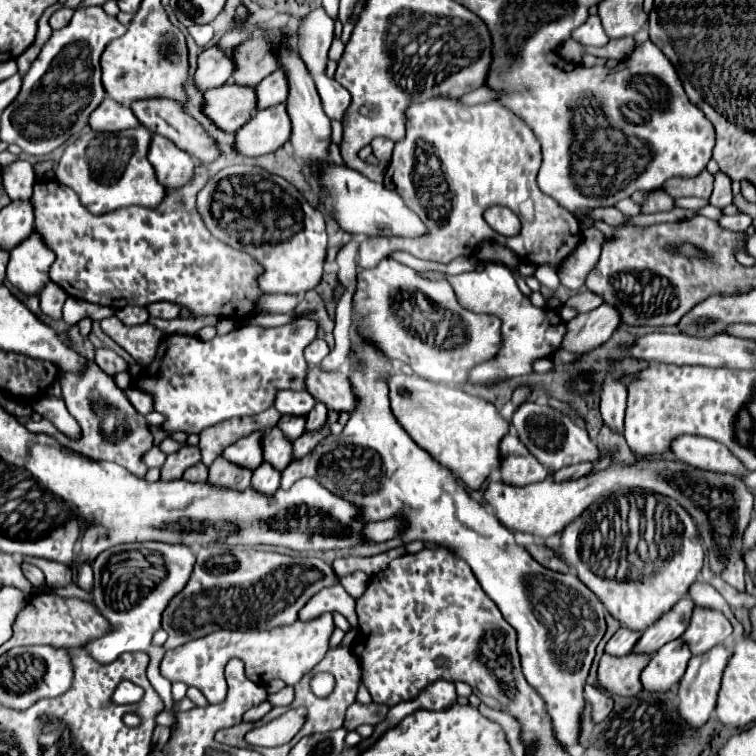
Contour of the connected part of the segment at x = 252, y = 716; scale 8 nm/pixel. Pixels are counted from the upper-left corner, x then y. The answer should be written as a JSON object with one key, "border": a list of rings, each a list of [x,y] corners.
{"border":[[[268,702],[258,704],[256,708],[252,708],[252,710],[248,710],[248,712],[244,714],[244,720],[246,720],[246,722],[258,722],[268,710],[270,710],[270,704],[268,704]]]}

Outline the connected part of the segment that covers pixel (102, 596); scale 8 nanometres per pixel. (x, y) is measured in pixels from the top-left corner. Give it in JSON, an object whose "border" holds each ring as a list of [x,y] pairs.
{"border":[[[164,542],[118,544],[102,552],[94,562],[94,602],[98,612],[112,624],[108,638],[88,644],[88,652],[102,664],[114,662],[122,652],[148,652],[152,634],[160,628],[168,602],[188,584],[196,556],[188,546]]]}

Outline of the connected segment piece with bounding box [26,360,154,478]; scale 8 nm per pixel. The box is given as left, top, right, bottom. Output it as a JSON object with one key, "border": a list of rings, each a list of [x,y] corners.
{"border":[[[88,360],[80,372],[62,372],[60,386],[62,386],[62,396],[68,406],[68,412],[82,428],[80,440],[68,438],[46,418],[42,418],[40,422],[28,420],[26,428],[32,432],[44,432],[48,436],[54,436],[62,446],[68,446],[70,450],[78,450],[78,452],[86,454],[88,458],[118,462],[120,466],[126,466],[126,470],[130,470],[132,474],[138,474],[140,478],[144,478],[148,468],[142,462],[142,456],[154,444],[152,432],[146,424],[146,418],[136,412],[136,408],[126,398],[124,390],[120,390],[116,386],[114,378],[108,376],[106,372],[102,372],[96,362]]]}

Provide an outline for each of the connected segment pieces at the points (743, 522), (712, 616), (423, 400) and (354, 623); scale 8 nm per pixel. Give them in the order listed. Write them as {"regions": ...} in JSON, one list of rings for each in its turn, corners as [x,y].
{"regions":[[[[640,458],[634,464],[614,464],[610,468],[586,474],[576,480],[556,482],[552,476],[548,476],[546,480],[528,486],[510,486],[500,480],[492,480],[486,490],[486,500],[490,506],[496,508],[496,516],[506,528],[522,534],[532,534],[538,538],[550,538],[558,534],[562,526],[568,526],[574,518],[578,518],[600,494],[612,490],[614,486],[646,488],[680,502],[680,506],[686,512],[690,512],[694,522],[698,524],[704,548],[708,550],[710,570],[736,590],[744,590],[742,536],[752,520],[754,506],[754,496],[748,490],[744,476],[738,478],[732,474],[698,470],[678,460]]],[[[696,606],[682,640],[690,646],[692,654],[704,654],[706,650],[726,642],[730,634],[732,624],[720,610]]],[[[394,374],[388,384],[392,414],[408,436],[442,468],[458,474],[468,488],[480,490],[490,472],[500,468],[500,440],[510,428],[510,424],[498,414],[496,406],[470,396],[460,388],[442,386],[416,376]]],[[[334,584],[328,588],[322,588],[318,594],[314,594],[308,604],[300,610],[298,620],[308,622],[318,618],[324,612],[338,612],[342,614],[352,628],[358,628],[358,616],[354,610],[354,598],[342,588],[342,584]]]]}

